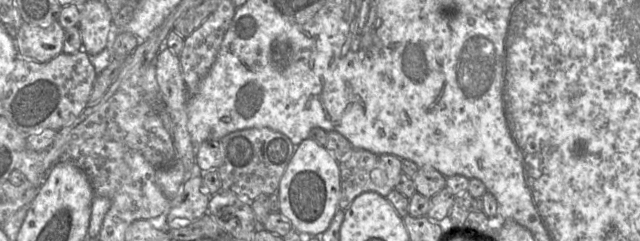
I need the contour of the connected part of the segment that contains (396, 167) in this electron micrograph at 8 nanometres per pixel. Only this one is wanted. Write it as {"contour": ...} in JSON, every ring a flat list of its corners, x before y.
{"contour":[[354,149,342,161,340,167,339,209,346,210,353,200,364,192,376,192,383,197,395,188,402,174,402,161,392,154,375,154,363,149]]}

